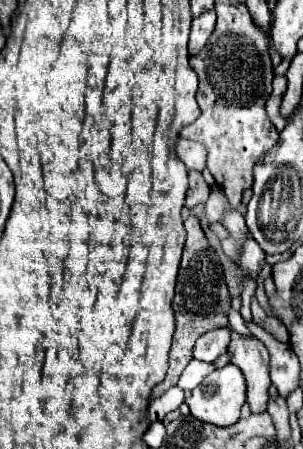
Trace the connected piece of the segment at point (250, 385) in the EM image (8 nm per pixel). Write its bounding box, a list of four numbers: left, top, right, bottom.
[227,330,271,412]

